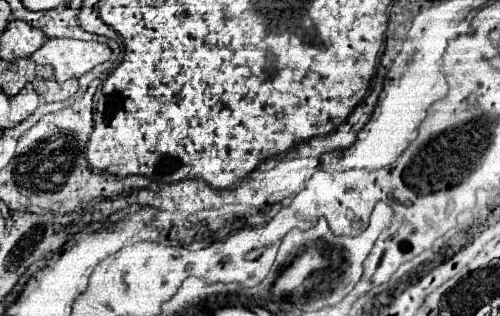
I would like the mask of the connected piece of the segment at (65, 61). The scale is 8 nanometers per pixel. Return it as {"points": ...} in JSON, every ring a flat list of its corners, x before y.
{"points":[[47,39,31,59,39,65,51,65,55,69,55,81,63,83,71,77,81,77,95,65,107,61,111,49,99,41,77,41,77,39]]}

